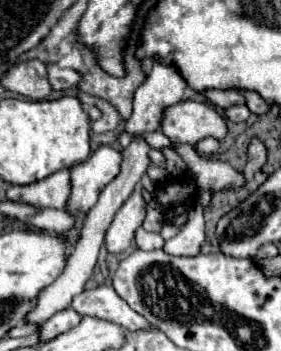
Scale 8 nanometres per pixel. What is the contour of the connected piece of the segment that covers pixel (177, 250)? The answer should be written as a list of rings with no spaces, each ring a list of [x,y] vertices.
[[[193,204],[189,208],[189,222],[177,236],[165,242],[163,250],[171,256],[197,256],[203,242],[205,242],[203,208],[199,204]]]

